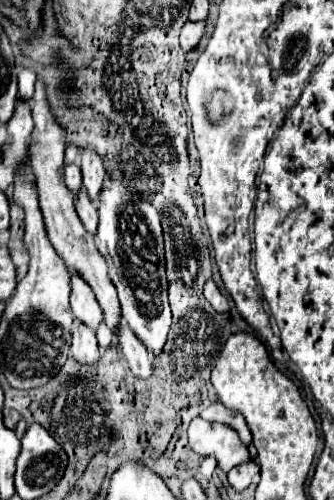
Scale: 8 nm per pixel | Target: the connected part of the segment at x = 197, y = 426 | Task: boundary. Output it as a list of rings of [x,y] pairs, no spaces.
[[[195,417],[189,425],[189,445],[203,457],[213,455],[225,473],[249,461],[249,451],[241,443],[237,431],[233,431],[229,425],[209,423],[201,417]]]

